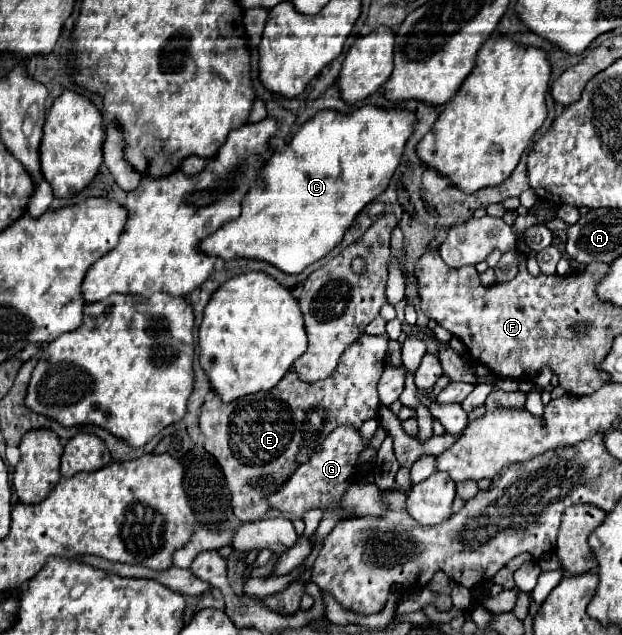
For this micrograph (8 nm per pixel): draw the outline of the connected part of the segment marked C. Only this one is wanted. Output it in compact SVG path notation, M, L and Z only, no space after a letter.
M364 105L352 113L340 113L324 109L316 113L302 129L292 137L284 151L274 153L262 169L262 185L254 185L242 201L242 213L238 219L228 221L208 239L202 239L200 249L208 255L216 255L224 261L250 257L272 263L284 273L302 273L308 265L328 255L350 229L356 215L372 203L388 187L396 167L400 165L406 141L416 129L416 113L408 109L384 109L376 105Z

